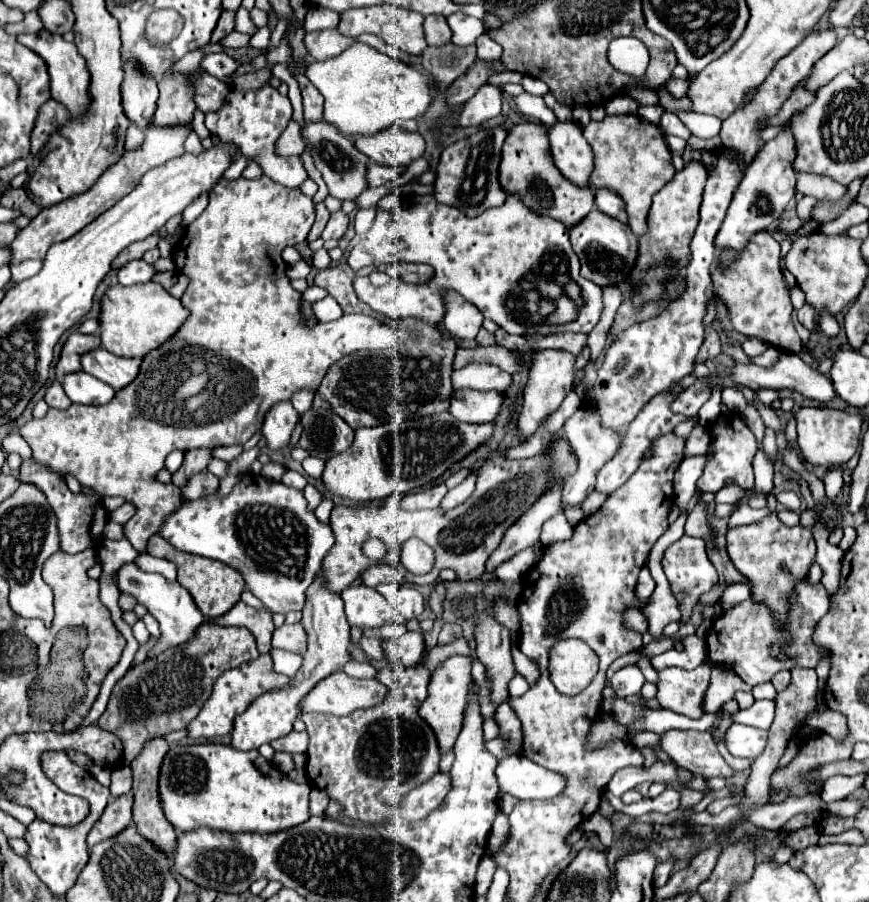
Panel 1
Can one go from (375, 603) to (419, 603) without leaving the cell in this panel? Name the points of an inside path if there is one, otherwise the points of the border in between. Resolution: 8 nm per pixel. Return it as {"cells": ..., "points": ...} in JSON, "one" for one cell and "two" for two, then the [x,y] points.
{"cells":"two","points":[[397,588],[399,592],[395,596],[395,604],[393,606],[399,610],[405,620],[409,620]]}

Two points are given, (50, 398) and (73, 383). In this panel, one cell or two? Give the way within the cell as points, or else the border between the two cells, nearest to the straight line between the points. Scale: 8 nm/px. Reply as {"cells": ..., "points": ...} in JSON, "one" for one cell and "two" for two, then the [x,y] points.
{"cells":"two","points":[[62,379],[63,388],[65,389],[65,392],[67,393],[67,396],[71,399],[72,403]]}

